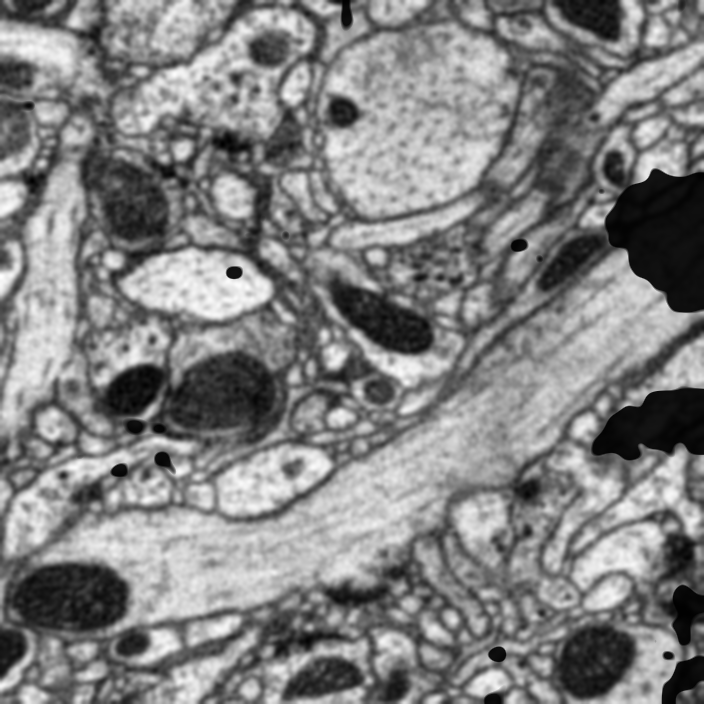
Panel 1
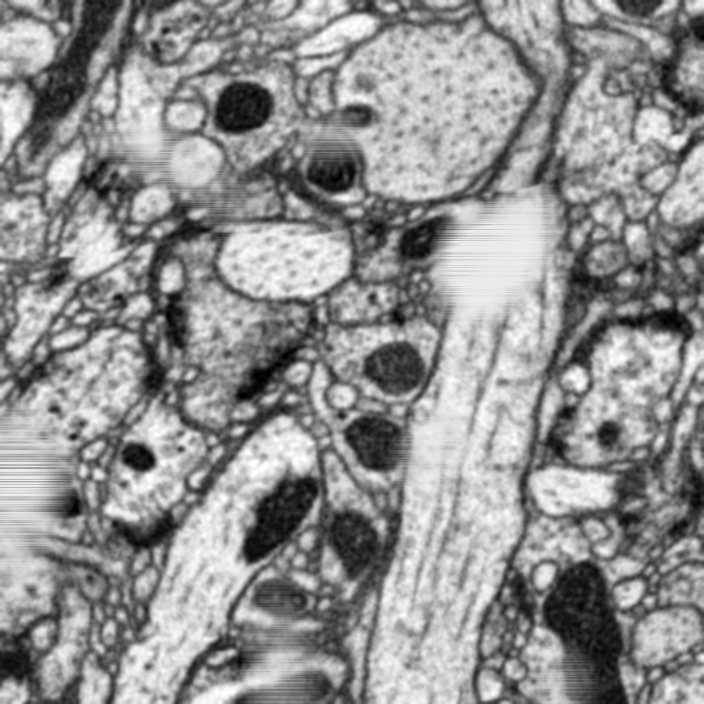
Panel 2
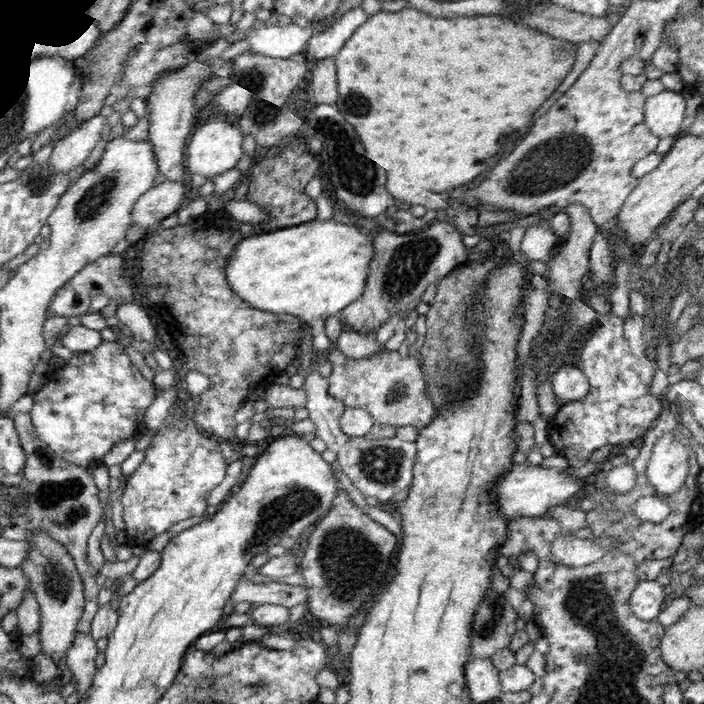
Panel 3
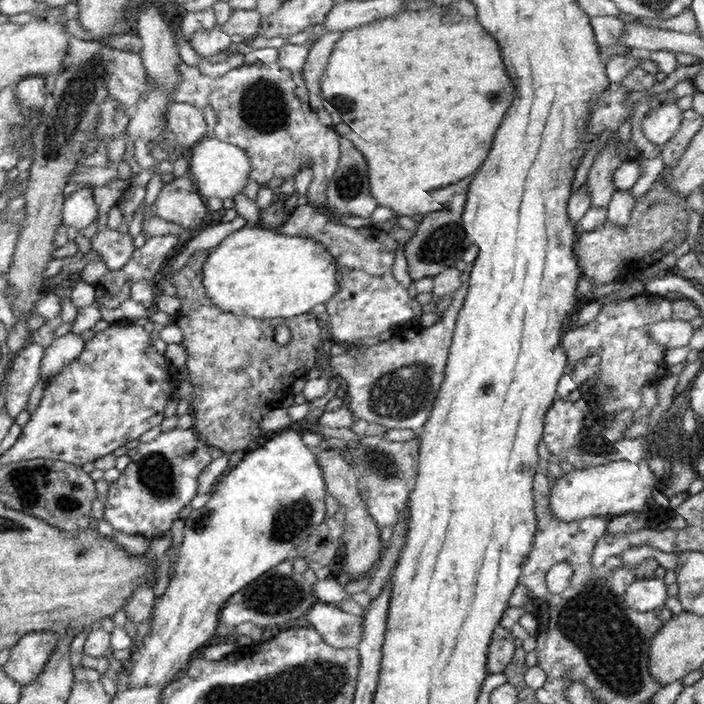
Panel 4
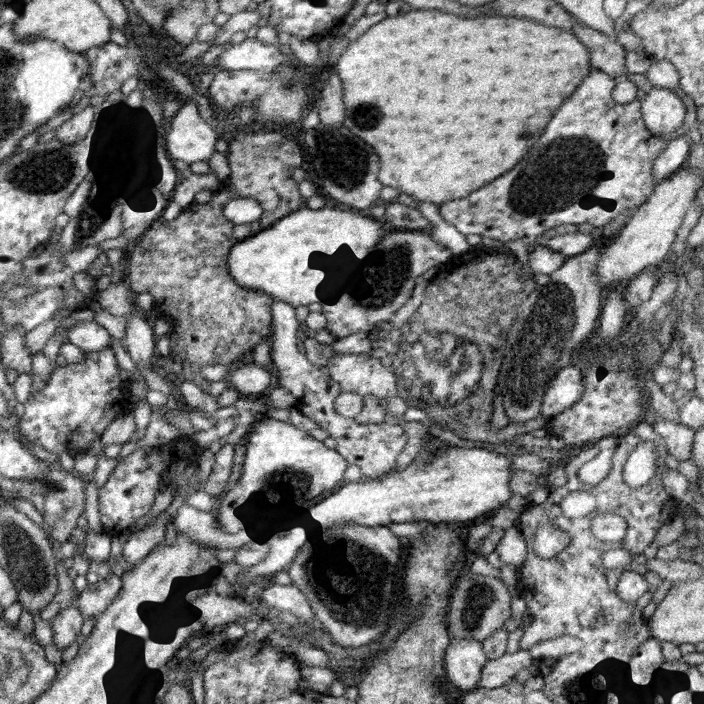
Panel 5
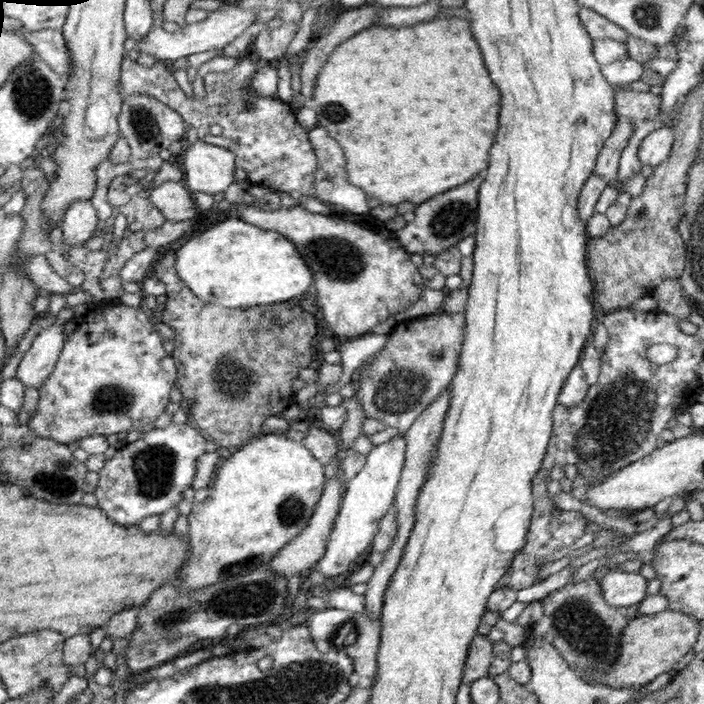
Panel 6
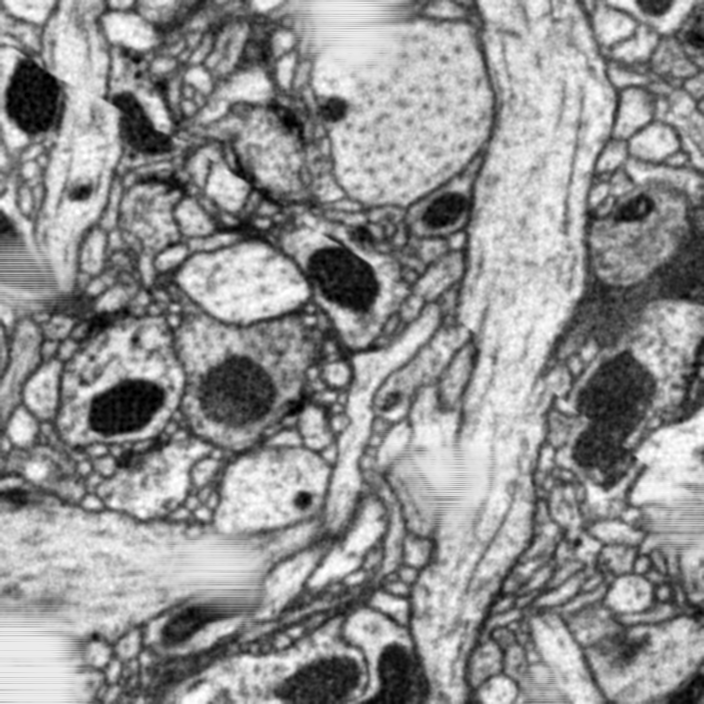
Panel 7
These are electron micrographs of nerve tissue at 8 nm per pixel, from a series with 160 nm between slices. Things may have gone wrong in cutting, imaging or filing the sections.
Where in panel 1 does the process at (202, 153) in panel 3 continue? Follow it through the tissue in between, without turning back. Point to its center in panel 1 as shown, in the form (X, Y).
(235, 197)

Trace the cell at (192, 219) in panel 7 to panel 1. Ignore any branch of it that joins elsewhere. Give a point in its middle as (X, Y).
(205, 233)

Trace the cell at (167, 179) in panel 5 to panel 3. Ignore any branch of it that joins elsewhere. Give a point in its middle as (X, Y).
(173, 120)

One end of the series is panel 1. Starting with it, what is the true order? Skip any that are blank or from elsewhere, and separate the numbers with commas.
1, 7, 6, 4, 2, 3, 5

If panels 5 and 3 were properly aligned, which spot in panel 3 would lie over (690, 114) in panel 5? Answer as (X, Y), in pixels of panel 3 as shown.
(685, 108)

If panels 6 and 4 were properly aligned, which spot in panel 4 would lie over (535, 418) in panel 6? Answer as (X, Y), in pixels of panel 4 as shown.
(534, 420)

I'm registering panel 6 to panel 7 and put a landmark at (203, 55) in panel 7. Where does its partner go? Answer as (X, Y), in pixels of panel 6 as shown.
(203, 68)

